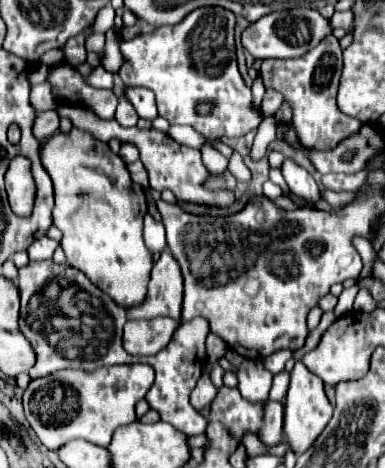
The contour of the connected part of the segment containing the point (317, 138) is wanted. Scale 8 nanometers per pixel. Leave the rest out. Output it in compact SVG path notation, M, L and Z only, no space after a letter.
M334 35L324 39L318 47L304 53L302 57L262 61L260 73L264 77L266 87L280 91L292 103L294 109L292 123L304 147L316 147L316 149L336 147L340 139L358 131L358 127L362 125L358 119L340 113L336 105L338 79L342 73L342 49Z

